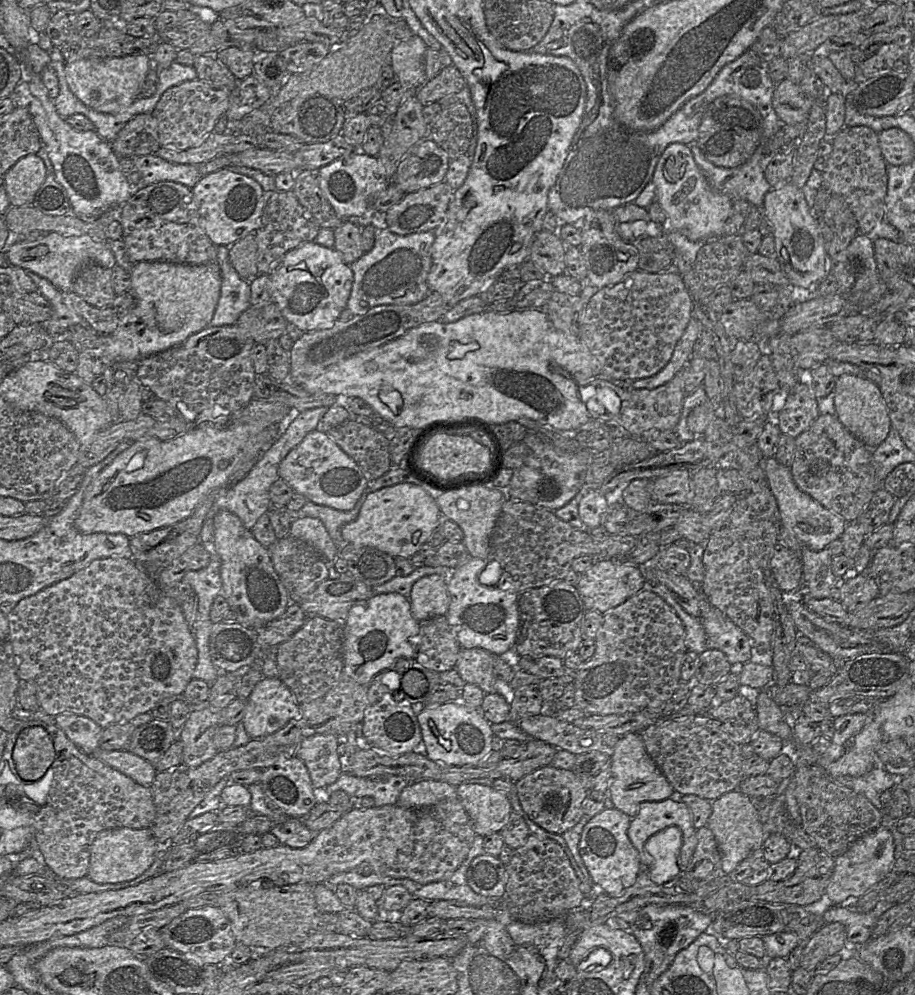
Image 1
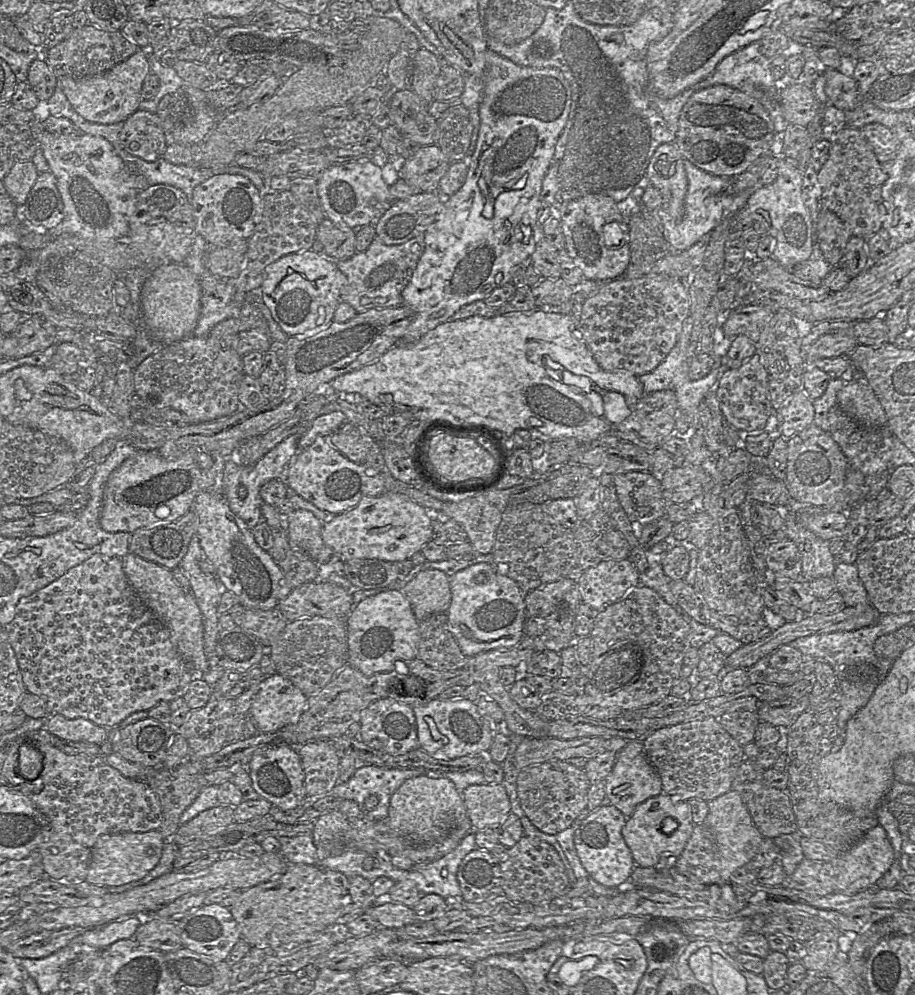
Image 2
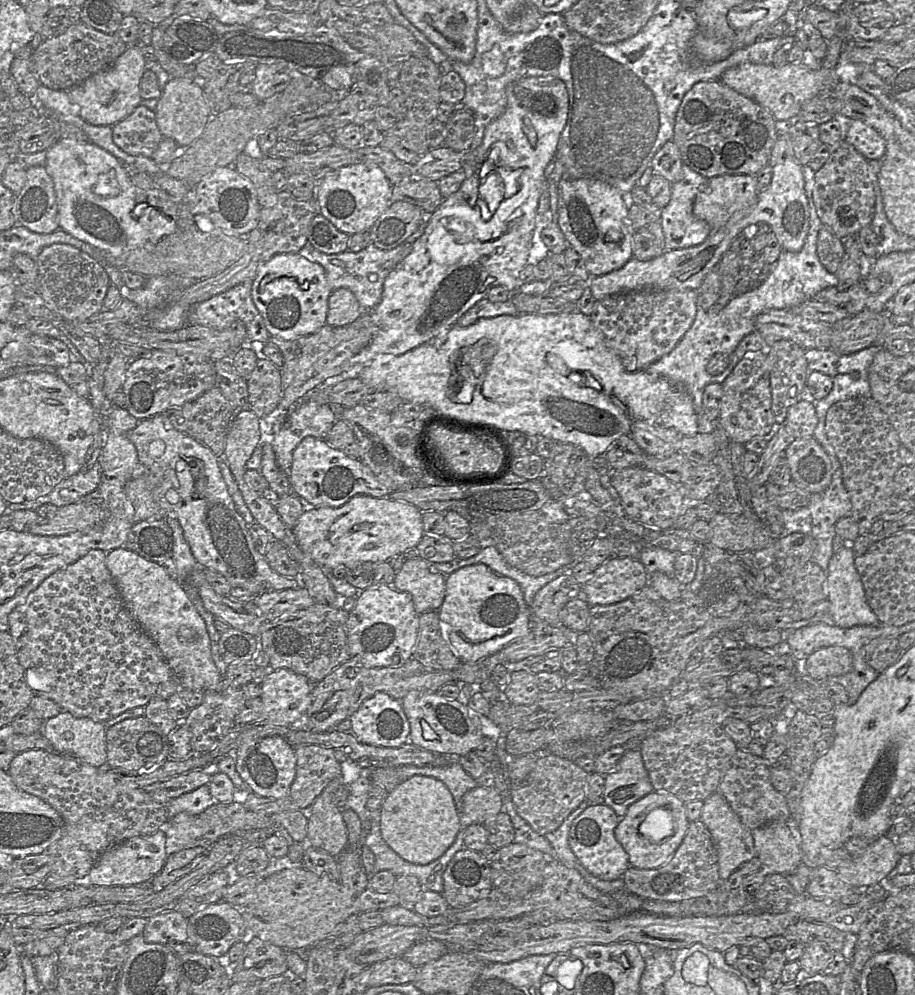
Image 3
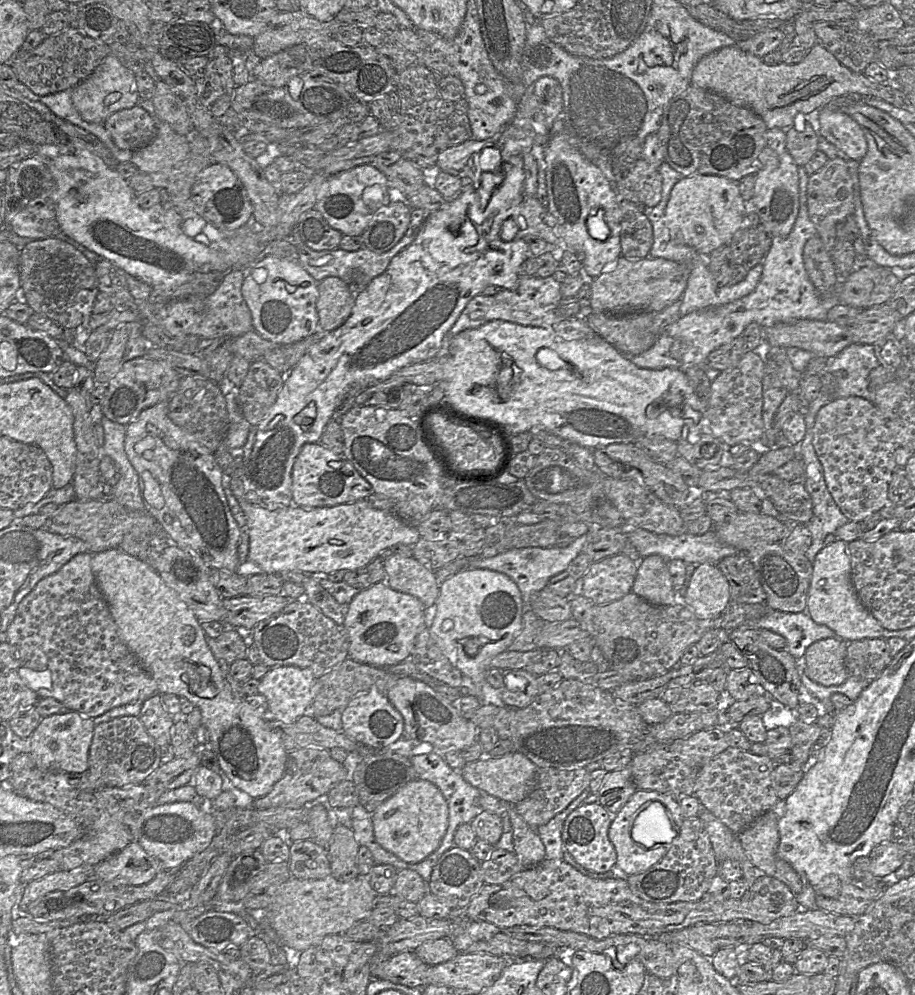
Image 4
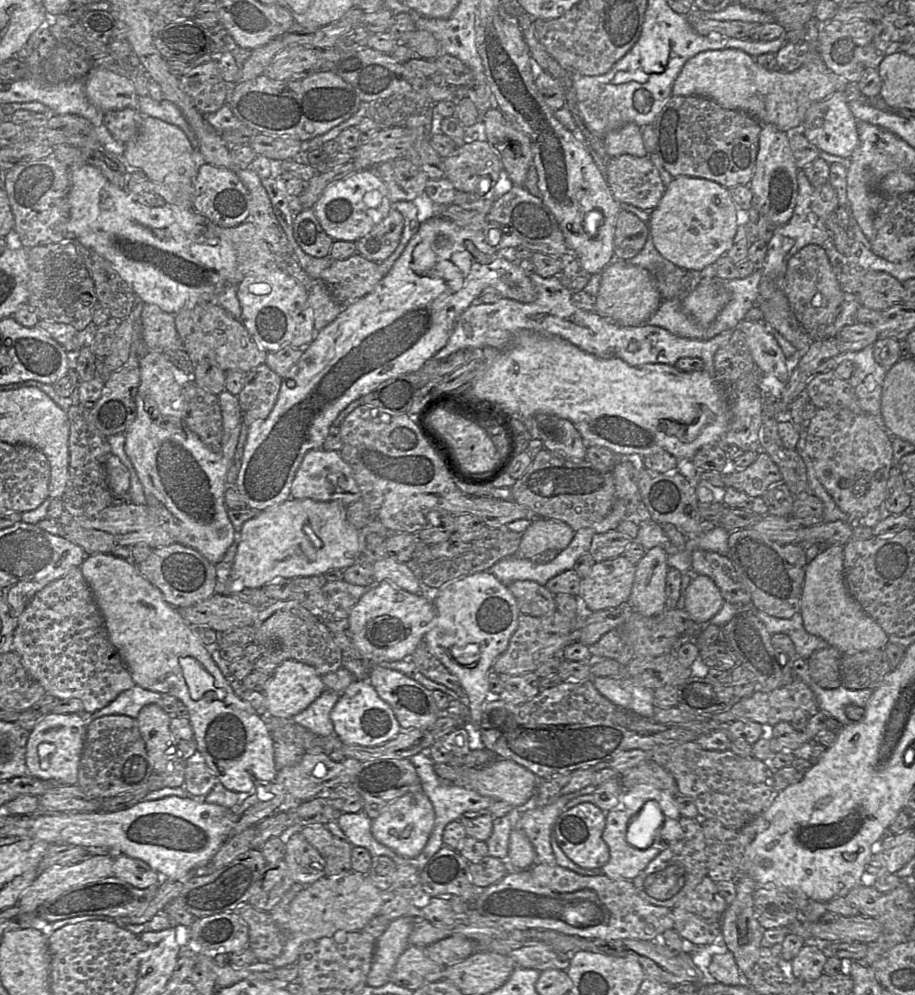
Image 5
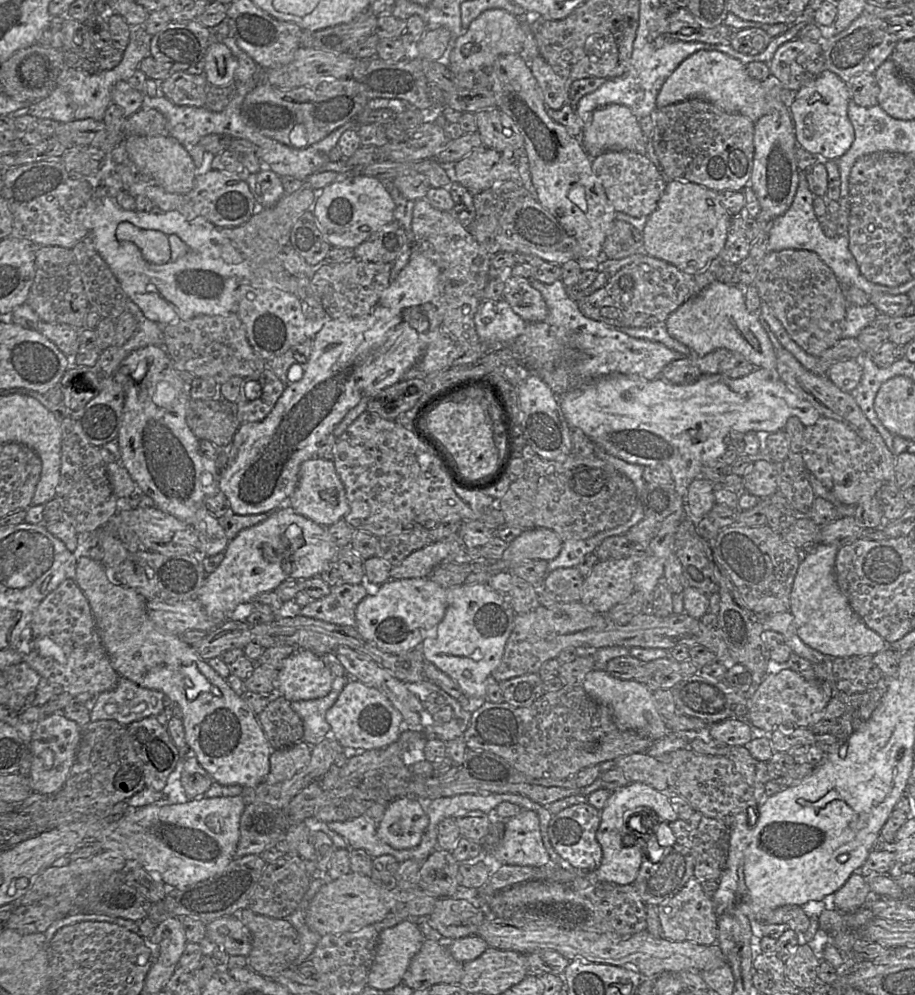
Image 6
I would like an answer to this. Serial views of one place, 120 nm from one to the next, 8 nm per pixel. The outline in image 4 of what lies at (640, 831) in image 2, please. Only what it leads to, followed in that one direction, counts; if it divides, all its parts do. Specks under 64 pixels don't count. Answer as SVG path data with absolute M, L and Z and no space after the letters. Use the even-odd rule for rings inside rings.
M637 790L623 808L616 815L613 815L613 821L609 829L609 839L617 853L617 878L627 879L627 876L640 874L648 870L661 861L670 849L671 844L666 843L658 848L649 849L637 843L632 838L632 829L636 818L653 802L659 802L664 805L667 815L672 825L677 829L678 834L678 829L685 819L680 806L680 801L669 794L662 794L656 791Z

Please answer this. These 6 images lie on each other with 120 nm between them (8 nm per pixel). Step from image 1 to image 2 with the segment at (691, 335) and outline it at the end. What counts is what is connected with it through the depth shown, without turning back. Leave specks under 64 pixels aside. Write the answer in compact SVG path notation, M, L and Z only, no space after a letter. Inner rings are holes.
M689 316L683 323L682 331L674 348L667 357L652 372L639 376L639 380L643 385L646 394L650 394L662 390L672 390L676 397L678 408L683 412L691 424L691 431L699 429L699 406L709 391L715 388L722 373L727 369L725 365L725 357L732 343L733 338L725 336L719 344L714 344L711 356L714 357L714 366L711 372L702 379L692 380L689 376L689 361L687 358L687 350L690 343L690 337L693 329L693 320Z

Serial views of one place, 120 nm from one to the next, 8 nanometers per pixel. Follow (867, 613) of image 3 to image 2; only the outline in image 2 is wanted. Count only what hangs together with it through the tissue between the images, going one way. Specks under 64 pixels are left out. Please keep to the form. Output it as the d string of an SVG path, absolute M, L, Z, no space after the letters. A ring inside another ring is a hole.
M837 563L832 578L835 581L837 592L843 597L846 607L870 604L868 593L860 580L855 563Z

